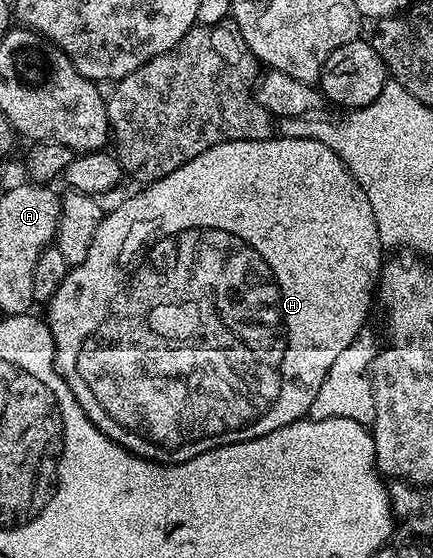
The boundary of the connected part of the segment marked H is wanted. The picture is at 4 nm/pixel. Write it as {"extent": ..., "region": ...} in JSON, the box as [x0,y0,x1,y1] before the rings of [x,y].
{"extent":[47,135,383,465],"region":[[[274,135],[265,141],[224,141],[207,151],[203,155],[195,155],[179,171],[171,171],[158,181],[150,181],[144,186],[142,193],[121,201],[113,210],[106,212],[101,218],[99,227],[95,231],[95,239],[91,239],[91,247],[87,251],[87,259],[83,259],[81,265],[70,268],[68,275],[59,283],[55,295],[47,303],[49,317],[47,324],[53,342],[57,348],[57,370],[62,379],[71,387],[75,399],[79,399],[79,407],[115,443],[122,445],[127,451],[131,451],[136,457],[146,457],[148,461],[159,461],[162,465],[178,465],[187,459],[195,459],[195,455],[203,455],[203,451],[211,451],[220,445],[239,443],[247,439],[259,439],[259,435],[267,435],[271,431],[279,431],[279,427],[287,427],[287,423],[295,423],[302,420],[308,414],[311,403],[315,403],[315,395],[319,395],[319,387],[323,387],[323,379],[327,371],[331,371],[331,363],[346,349],[366,328],[365,320],[369,317],[369,308],[375,305],[375,290],[381,280],[381,267],[383,264],[383,246],[379,239],[379,231],[375,227],[375,215],[371,211],[371,203],[367,203],[367,195],[361,184],[354,179],[351,171],[341,162],[341,157],[331,151],[331,147],[323,147],[315,139],[303,139],[302,137],[283,137]]]}

